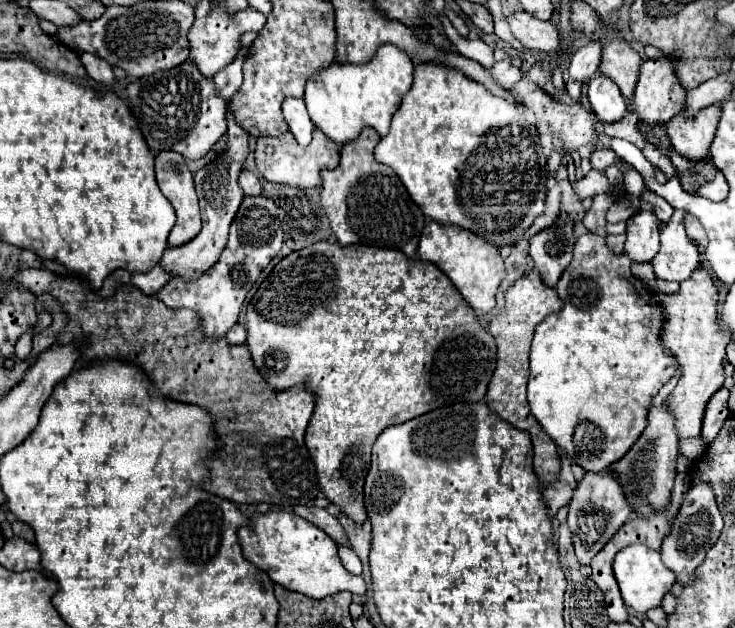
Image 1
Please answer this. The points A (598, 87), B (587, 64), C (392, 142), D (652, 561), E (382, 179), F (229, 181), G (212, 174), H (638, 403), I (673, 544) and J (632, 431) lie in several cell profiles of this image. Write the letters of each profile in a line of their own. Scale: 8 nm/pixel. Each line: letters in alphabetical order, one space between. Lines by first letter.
A
B
C
D
E
F G
H J
I

